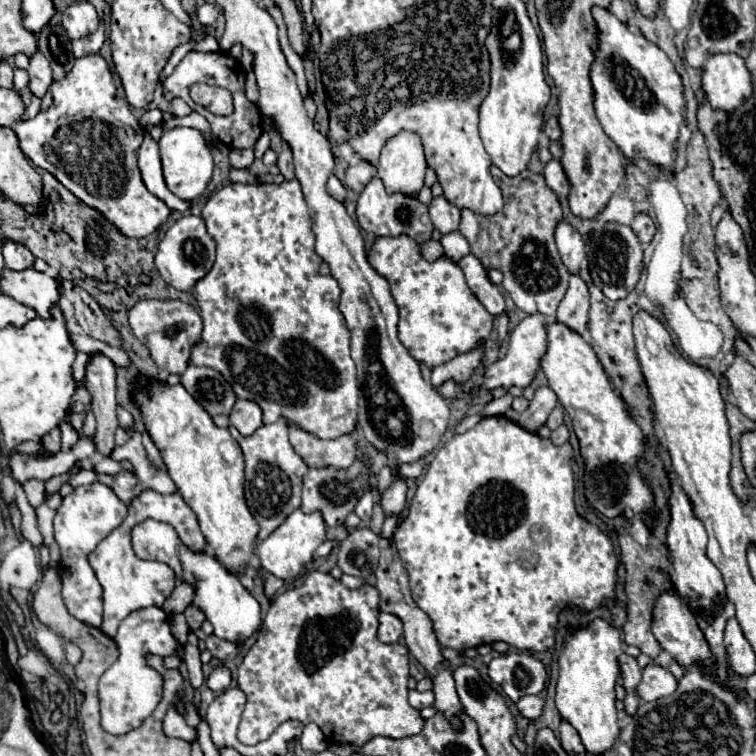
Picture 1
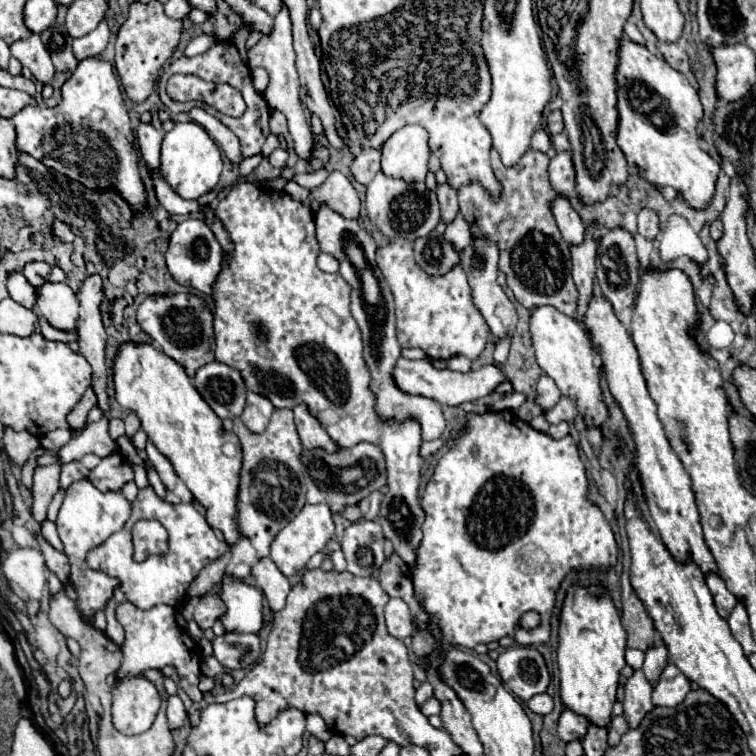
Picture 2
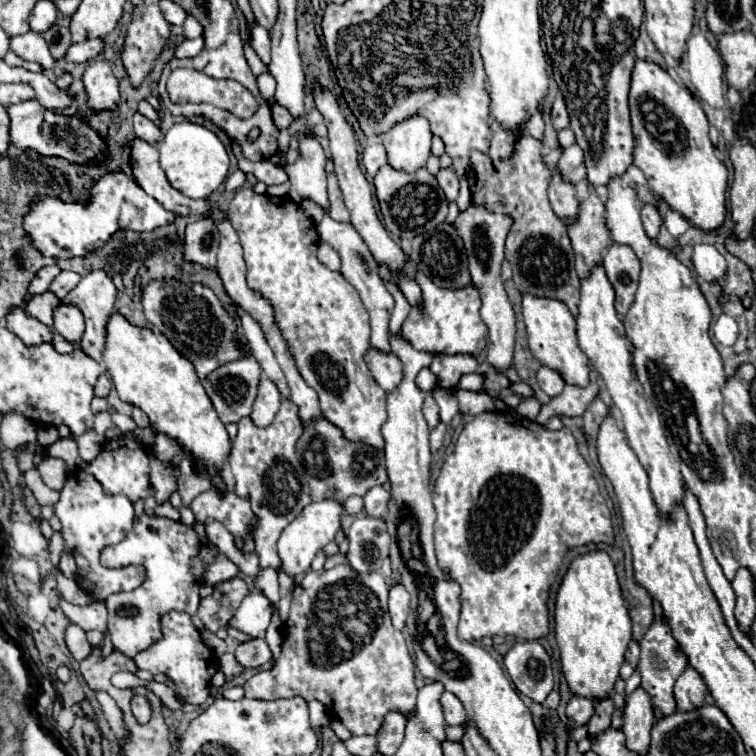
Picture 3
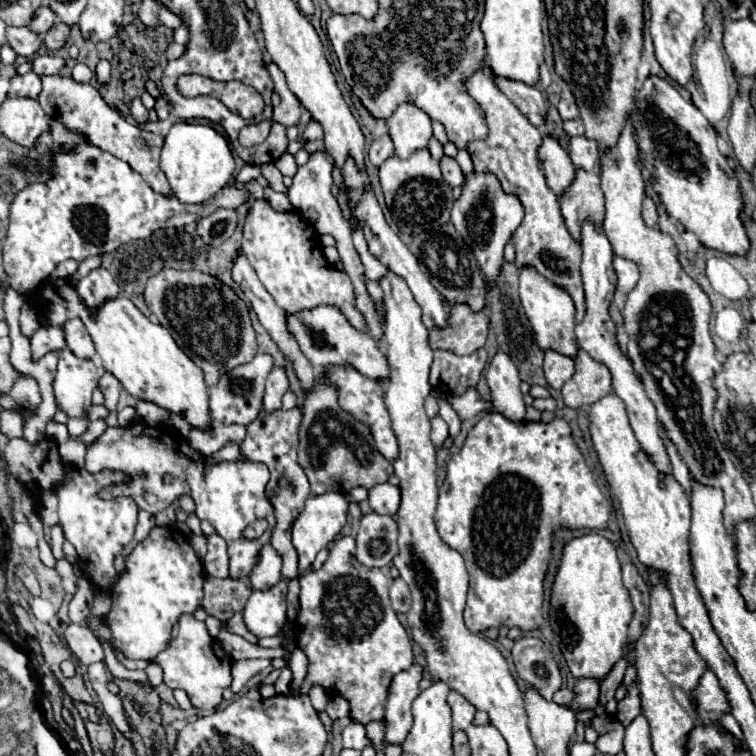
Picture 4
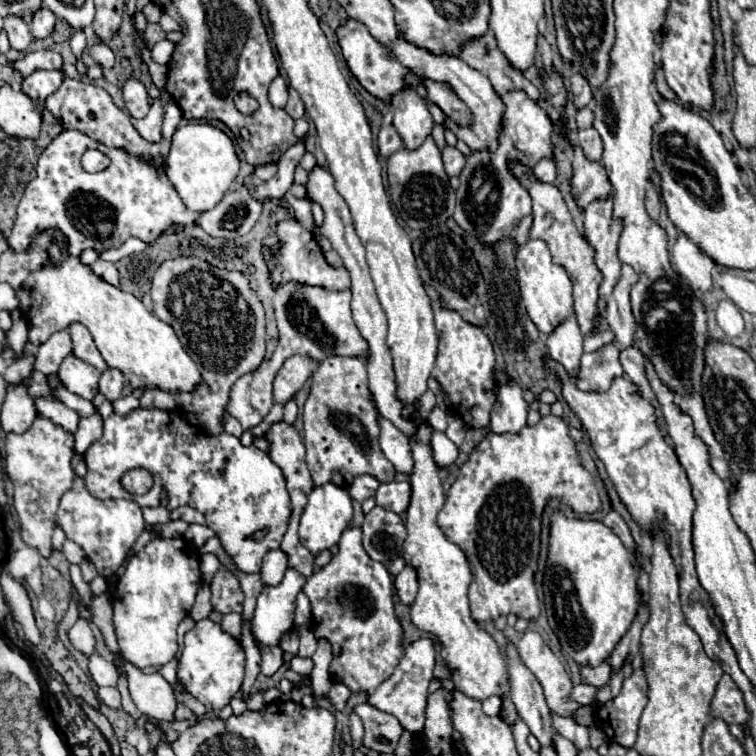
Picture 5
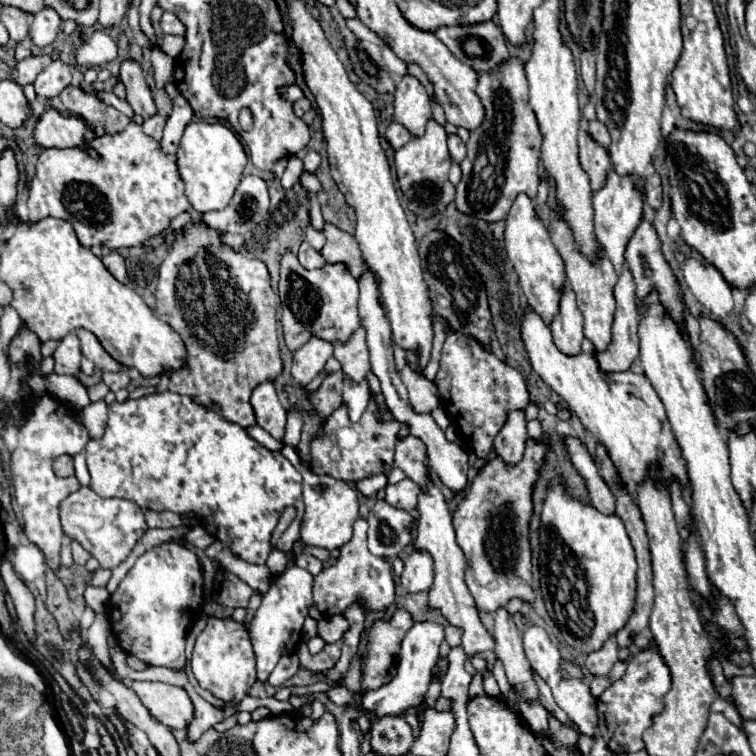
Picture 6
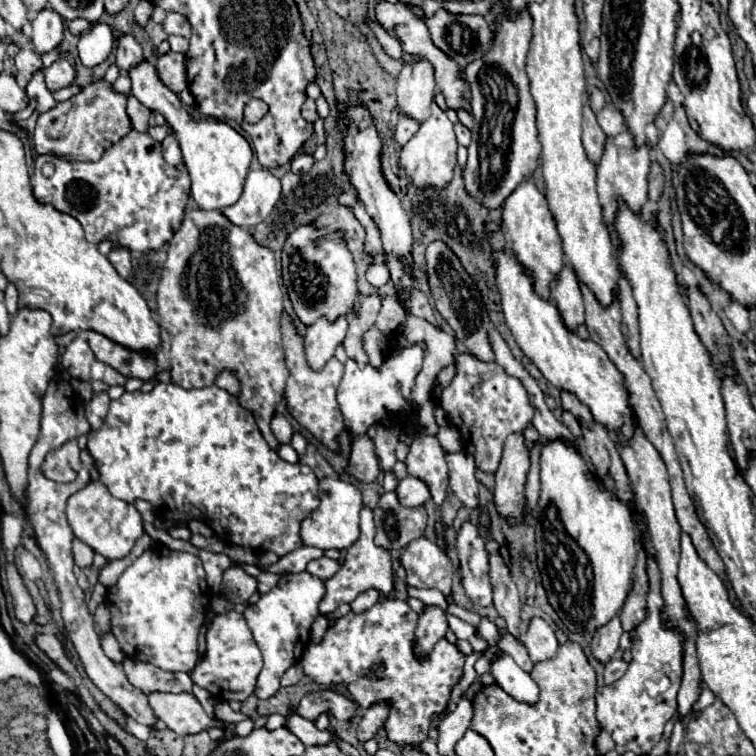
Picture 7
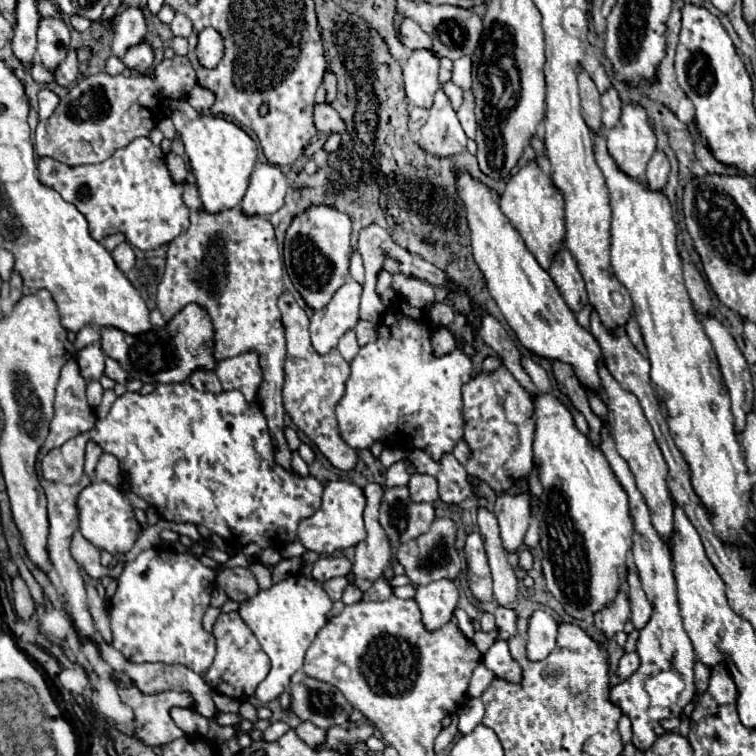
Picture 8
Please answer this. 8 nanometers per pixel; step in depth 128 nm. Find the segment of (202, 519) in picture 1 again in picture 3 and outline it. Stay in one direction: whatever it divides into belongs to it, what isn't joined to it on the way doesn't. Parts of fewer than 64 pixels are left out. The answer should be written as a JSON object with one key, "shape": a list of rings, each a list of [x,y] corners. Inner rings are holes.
{"shape":[[[112,314],[106,328],[104,364],[120,400],[138,406],[150,418],[154,432],[162,432],[176,440],[182,450],[192,456],[196,470],[210,474],[212,486],[224,494],[228,486],[222,478],[222,468],[230,456],[232,442],[226,426],[216,416],[216,410],[212,408],[192,362],[182,358],[166,336],[156,336],[152,330],[136,328],[124,316]]]}

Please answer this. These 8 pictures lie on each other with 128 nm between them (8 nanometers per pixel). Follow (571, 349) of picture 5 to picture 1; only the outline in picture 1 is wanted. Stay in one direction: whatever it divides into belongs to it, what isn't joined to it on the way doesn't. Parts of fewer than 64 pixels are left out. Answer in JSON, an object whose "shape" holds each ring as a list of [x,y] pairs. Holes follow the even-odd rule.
{"shape":[[[544,386],[544,388],[538,388],[534,398],[530,400],[530,406],[526,408],[526,412],[522,414],[516,414],[512,408],[506,412],[506,418],[510,418],[512,422],[520,424],[524,430],[528,432],[536,432],[540,426],[544,426],[548,414],[554,410],[554,406],[558,404],[556,400],[556,394]]]}

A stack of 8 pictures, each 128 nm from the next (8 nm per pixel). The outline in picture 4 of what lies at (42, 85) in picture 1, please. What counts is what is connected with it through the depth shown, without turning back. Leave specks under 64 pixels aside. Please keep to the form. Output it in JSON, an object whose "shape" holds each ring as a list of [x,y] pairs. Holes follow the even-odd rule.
{"shape":[[[10,26],[10,28],[6,28],[6,38],[18,56],[32,58],[42,48],[38,34],[34,34],[30,28],[12,28]]]}

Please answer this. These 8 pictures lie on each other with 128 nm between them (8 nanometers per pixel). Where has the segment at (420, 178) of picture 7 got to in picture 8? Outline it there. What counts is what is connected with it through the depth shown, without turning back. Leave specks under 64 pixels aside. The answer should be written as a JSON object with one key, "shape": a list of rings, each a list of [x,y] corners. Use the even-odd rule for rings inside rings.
{"shape":[[[438,88],[434,94],[434,104],[430,108],[428,122],[420,128],[418,146],[438,158],[448,158],[466,150],[466,134],[450,106],[448,96]]]}

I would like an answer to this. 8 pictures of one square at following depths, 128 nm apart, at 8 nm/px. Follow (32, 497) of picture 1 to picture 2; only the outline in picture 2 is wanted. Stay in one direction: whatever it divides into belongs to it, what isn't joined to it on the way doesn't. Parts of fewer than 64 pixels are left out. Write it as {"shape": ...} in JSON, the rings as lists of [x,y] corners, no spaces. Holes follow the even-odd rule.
{"shape":[[[38,448],[38,450],[34,450],[34,452],[32,452],[32,456],[30,456],[30,460],[28,460],[28,462],[24,464],[24,468],[22,468],[22,484],[24,484],[28,490],[32,488],[32,476],[34,476],[34,468],[38,466],[38,464],[36,464],[36,456],[38,456],[40,452],[42,452],[40,448]]]}

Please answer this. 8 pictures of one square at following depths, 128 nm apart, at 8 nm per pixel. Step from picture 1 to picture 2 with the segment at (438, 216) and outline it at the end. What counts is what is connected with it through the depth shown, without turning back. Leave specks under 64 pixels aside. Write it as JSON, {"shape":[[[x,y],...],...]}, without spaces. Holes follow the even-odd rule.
{"shape":[[[442,184],[442,186],[438,186],[436,196],[438,196],[438,202],[440,202],[442,222],[450,224],[458,214],[458,192],[452,190],[448,184]]]}

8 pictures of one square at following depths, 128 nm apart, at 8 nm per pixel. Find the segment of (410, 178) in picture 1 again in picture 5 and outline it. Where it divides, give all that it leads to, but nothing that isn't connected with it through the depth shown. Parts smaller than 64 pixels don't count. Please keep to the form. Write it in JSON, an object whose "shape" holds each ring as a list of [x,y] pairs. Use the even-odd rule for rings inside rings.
{"shape":[[[410,88],[392,98],[394,128],[400,134],[404,148],[416,150],[432,132],[434,120],[424,100]]]}

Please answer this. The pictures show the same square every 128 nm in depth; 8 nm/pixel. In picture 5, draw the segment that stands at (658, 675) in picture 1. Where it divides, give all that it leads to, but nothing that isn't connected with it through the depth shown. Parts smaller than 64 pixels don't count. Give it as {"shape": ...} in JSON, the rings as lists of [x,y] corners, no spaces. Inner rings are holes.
{"shape":[[[722,674],[718,680],[716,692],[710,702],[710,716],[720,718],[726,724],[746,724],[748,722],[748,710],[744,708],[744,700],[740,700],[740,690],[736,684],[732,684],[732,678],[728,674]]]}

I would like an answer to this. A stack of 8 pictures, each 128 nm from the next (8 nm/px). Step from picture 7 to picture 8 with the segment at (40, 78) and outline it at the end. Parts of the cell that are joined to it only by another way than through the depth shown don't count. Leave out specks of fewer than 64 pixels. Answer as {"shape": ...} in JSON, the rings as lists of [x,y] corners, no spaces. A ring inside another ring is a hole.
{"shape":[[[42,88],[40,92],[38,92],[38,114],[40,114],[40,118],[48,118],[54,110],[56,110],[56,106],[58,106],[58,96],[52,92],[52,90],[48,90],[48,88]]]}

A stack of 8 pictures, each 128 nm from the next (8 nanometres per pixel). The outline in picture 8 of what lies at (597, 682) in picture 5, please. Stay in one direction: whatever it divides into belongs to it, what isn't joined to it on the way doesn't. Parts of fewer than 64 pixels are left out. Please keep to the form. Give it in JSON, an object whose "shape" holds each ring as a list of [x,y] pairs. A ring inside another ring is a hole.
{"shape":[[[620,592],[614,600],[612,606],[604,608],[604,612],[596,612],[594,616],[594,626],[606,636],[606,638],[612,638],[616,632],[620,632],[626,624],[630,616],[630,604],[626,600],[626,596]]]}

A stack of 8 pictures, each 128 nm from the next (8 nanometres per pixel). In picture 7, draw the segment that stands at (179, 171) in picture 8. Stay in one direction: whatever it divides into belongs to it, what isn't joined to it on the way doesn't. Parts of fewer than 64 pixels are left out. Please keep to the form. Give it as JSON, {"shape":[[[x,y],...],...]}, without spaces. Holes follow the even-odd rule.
{"shape":[[[168,134],[164,140],[162,140],[162,154],[164,154],[164,160],[172,166],[178,166],[182,164],[182,156],[180,156],[180,148],[178,148],[178,142],[174,138],[174,134]]]}

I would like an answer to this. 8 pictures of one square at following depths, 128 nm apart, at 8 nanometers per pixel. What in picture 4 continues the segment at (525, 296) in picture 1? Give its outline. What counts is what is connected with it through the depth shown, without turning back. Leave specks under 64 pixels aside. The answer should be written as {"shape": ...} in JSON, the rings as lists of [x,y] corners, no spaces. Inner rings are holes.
{"shape":[[[476,72],[466,80],[470,96],[482,106],[488,120],[488,140],[476,140],[468,144],[468,152],[474,162],[474,172],[492,172],[502,184],[506,194],[518,196],[524,206],[524,222],[514,230],[510,242],[516,250],[514,264],[518,268],[530,266],[542,274],[548,282],[564,288],[576,306],[576,322],[584,318],[584,288],[580,280],[580,256],[582,248],[572,240],[564,218],[560,216],[560,202],[552,196],[552,190],[546,186],[544,174],[540,172],[538,148],[542,144],[542,134],[538,128],[528,124],[528,118],[504,96],[496,86],[494,78],[482,72]]]}

